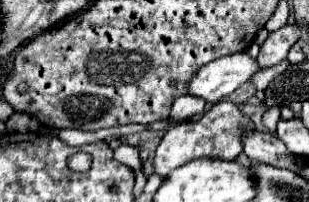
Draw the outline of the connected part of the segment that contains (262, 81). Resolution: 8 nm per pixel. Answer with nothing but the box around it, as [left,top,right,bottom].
[252,60,290,90]

